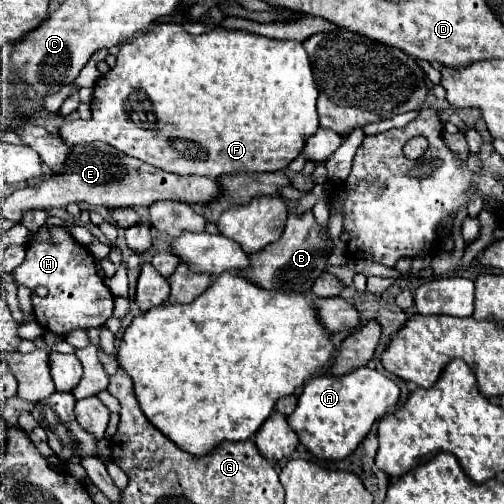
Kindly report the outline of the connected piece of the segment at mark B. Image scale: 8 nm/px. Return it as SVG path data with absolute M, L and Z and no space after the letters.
M306 212L300 218L290 214L286 230L280 236L280 240L266 244L266 248L250 254L248 268L240 270L238 274L254 284L260 284L260 288L266 288L268 292L284 290L284 292L294 292L294 294L306 294L310 292L314 280L324 272L328 256L330 256L328 232L320 230L312 212Z

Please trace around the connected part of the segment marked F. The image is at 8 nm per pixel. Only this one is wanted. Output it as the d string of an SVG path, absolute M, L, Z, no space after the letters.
M177 22L156 23L146 34L138 34L122 44L118 52L116 66L98 80L94 86L94 100L92 100L92 120L66 120L60 136L66 144L80 144L80 142L106 142L124 154L140 158L146 164L152 164L160 170L174 172L174 174L198 174L206 178L220 178L222 174L234 172L276 172L284 170L304 148L306 140L318 130L318 114L316 114L316 84L312 76L312 66L306 56L306 50L300 42L286 42L286 40L270 40L258 34L250 34L244 30L226 30L216 28L212 32L190 36L184 30L183 24Z

